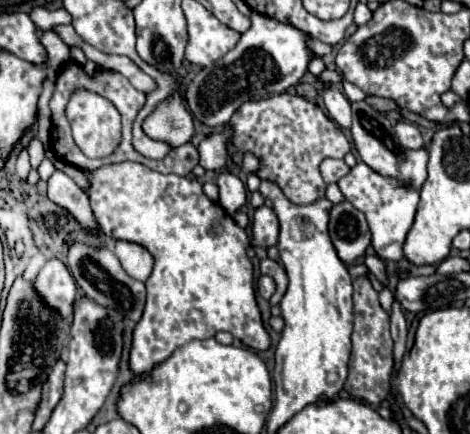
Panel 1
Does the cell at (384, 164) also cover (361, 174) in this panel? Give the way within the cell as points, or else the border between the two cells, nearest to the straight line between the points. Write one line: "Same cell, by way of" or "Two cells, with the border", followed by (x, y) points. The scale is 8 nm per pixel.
Two cells, with the border (359, 160), (366, 163), (378, 175), (391, 177), (396, 179), (398, 183), (403, 184), (404, 187), (419, 191)

